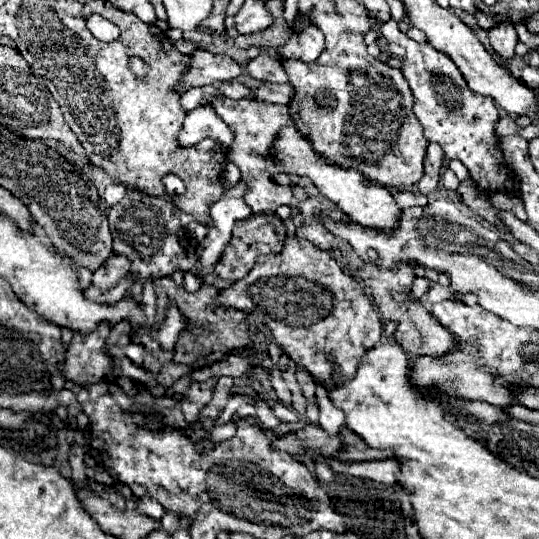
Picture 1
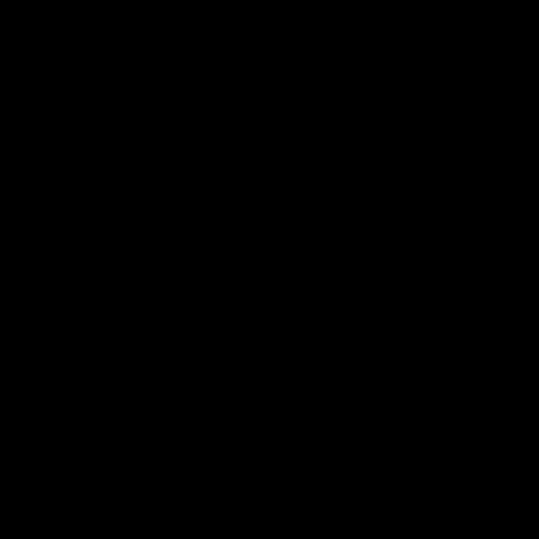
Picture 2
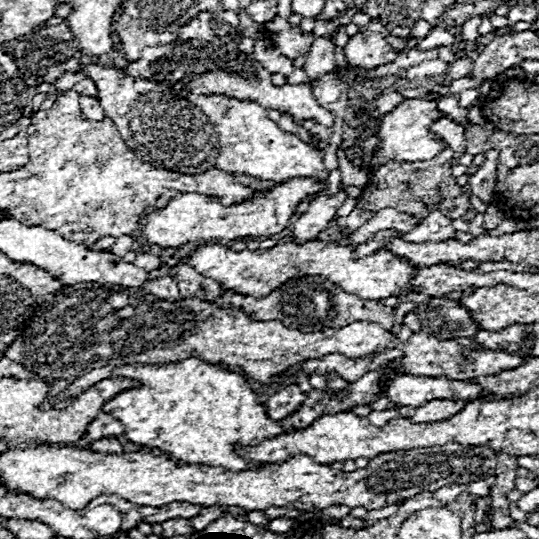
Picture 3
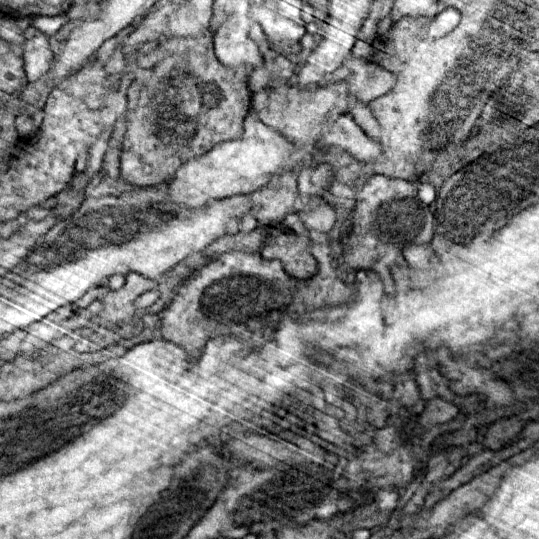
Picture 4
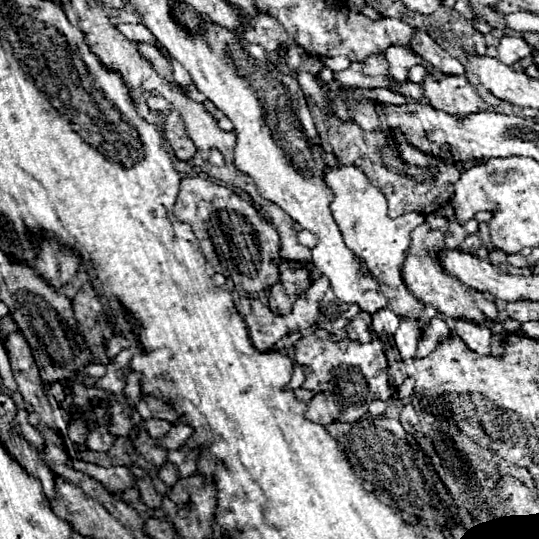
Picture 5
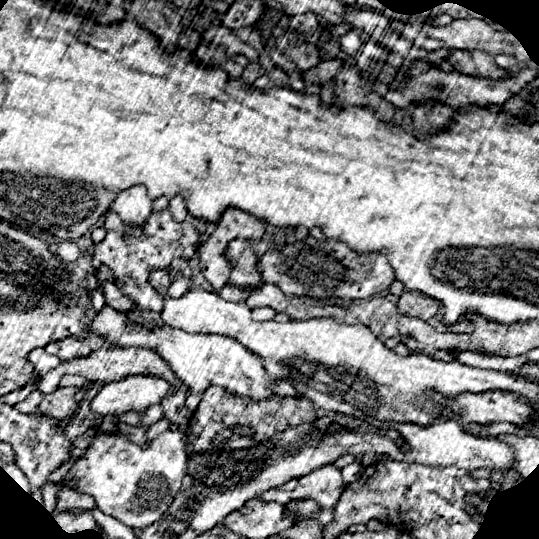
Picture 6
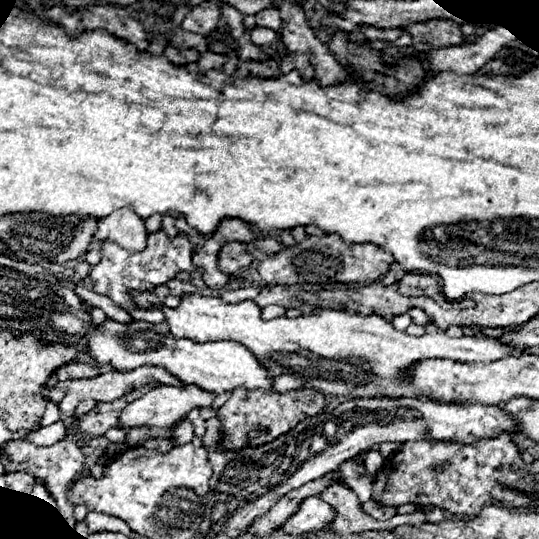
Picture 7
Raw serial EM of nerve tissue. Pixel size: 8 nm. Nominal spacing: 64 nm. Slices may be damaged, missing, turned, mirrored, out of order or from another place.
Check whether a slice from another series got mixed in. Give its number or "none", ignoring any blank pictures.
3

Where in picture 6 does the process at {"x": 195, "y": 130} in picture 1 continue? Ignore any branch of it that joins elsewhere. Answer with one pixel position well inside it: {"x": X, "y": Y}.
{"x": 117, "y": 300}

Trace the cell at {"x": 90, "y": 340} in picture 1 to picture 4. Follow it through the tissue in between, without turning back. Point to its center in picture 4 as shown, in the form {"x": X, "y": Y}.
{"x": 464, "y": 377}

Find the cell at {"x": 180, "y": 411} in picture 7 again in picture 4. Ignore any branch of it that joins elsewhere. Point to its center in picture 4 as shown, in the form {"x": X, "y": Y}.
{"x": 347, "y": 11}

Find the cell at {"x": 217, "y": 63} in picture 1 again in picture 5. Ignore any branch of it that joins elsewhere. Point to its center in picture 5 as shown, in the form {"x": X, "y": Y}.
{"x": 478, "y": 337}

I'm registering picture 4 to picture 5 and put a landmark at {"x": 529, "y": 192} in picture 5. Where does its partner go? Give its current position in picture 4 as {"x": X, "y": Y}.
{"x": 251, "y": 0}

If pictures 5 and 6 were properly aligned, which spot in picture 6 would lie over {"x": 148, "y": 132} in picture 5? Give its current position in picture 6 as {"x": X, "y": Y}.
{"x": 451, "y": 294}

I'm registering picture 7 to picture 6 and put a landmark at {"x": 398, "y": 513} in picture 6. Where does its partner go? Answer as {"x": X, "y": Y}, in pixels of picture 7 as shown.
{"x": 429, "y": 493}

